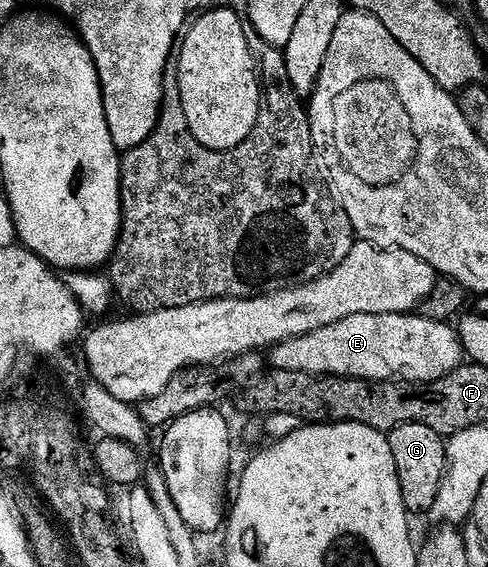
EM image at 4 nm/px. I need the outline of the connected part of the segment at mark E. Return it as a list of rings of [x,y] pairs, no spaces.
[[[354,314],[350,318],[342,318],[342,322],[334,322],[330,326],[322,326],[322,330],[314,330],[310,334],[302,334],[298,338],[290,338],[281,344],[273,344],[270,348],[271,367],[275,370],[294,370],[315,376],[349,376],[359,380],[394,380],[403,378],[411,384],[429,384],[455,368],[459,368],[464,348],[460,344],[459,331],[451,323],[434,322],[419,314]]]

